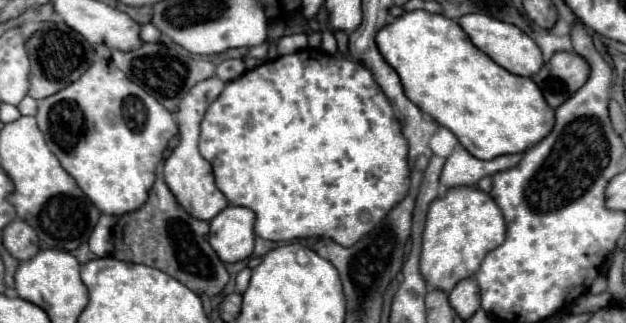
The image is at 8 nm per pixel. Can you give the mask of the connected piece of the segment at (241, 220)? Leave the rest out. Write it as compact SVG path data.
M226 206L210 220L210 244L222 262L246 260L254 250L256 214L244 206Z

